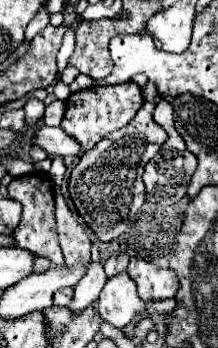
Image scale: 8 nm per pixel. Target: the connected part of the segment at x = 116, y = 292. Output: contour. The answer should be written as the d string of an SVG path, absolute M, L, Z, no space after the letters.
M121 272L121 274L109 278L107 284L105 284L105 288L101 290L101 296L99 296L101 318L107 320L107 322L111 322L115 328L127 326L137 314L143 314L143 312L147 312L151 316L153 314L169 314L169 312L173 312L173 308L175 308L175 300L151 300L151 304L147 304L145 300L139 300L135 282L129 278L127 272Z

